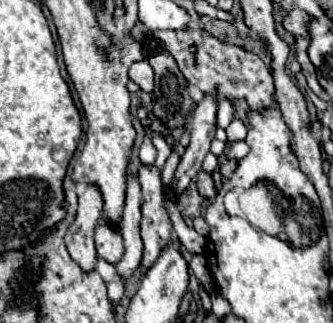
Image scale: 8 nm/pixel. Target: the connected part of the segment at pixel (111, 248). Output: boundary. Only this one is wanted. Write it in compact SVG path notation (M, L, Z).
M100 220L96 226L96 250L100 258L106 258L110 264L116 264L124 252L124 240L116 226L106 220Z

